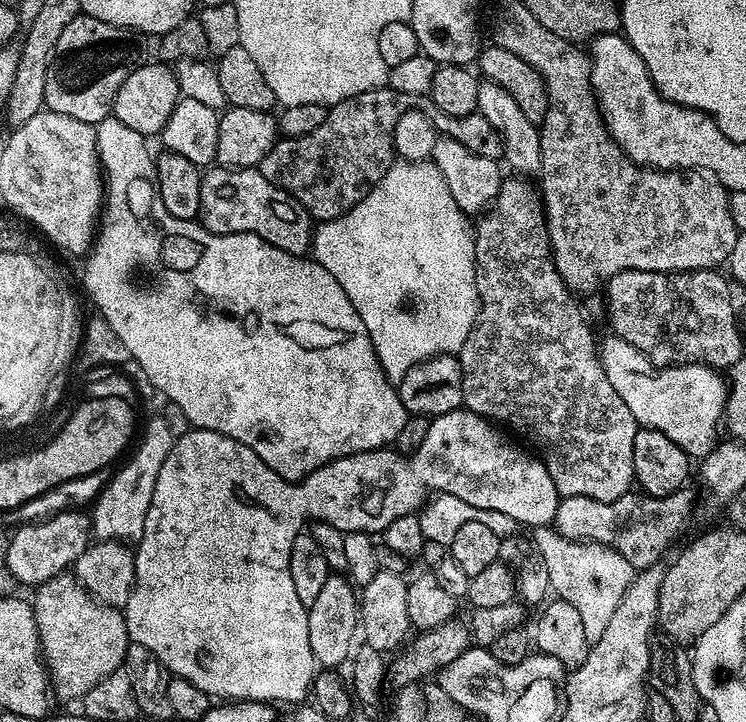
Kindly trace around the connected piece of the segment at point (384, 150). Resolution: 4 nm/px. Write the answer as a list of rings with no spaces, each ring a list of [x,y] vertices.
[[[385,86],[351,96],[342,102],[331,105],[326,114],[326,122],[322,122],[322,126],[318,126],[318,130],[310,130],[310,134],[304,134],[302,138],[285,136],[277,139],[270,154],[266,154],[266,158],[262,158],[258,170],[262,174],[262,178],[266,178],[266,182],[291,194],[293,200],[308,211],[308,215],[312,217],[313,221],[333,220],[346,214],[358,202],[362,202],[362,198],[366,198],[366,194],[370,194],[370,190],[382,179],[386,170],[392,168],[394,163],[394,126],[398,122],[400,113],[412,109],[426,114],[426,118],[430,118],[430,122],[434,122],[439,135],[454,138],[454,142],[460,142],[462,146],[466,146],[466,150],[470,150],[474,154],[482,154],[482,158],[490,158],[494,161],[499,161],[503,157],[504,147],[500,136],[492,129],[490,122],[486,122],[486,118],[482,118],[480,112],[474,111],[462,118],[454,118],[450,114],[442,114],[442,110],[438,110],[438,106],[434,106],[431,98],[417,99],[415,96],[397,96],[393,88]]]

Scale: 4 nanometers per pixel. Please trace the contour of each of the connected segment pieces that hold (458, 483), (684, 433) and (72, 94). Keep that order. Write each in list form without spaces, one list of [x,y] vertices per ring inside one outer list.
[[[461,406],[454,412],[435,417],[426,430],[425,440],[409,456],[401,455],[391,447],[380,448],[376,452],[359,452],[353,456],[338,458],[314,470],[305,480],[299,482],[284,480],[277,472],[270,470],[270,466],[266,466],[266,462],[262,462],[262,458],[258,458],[254,450],[242,446],[242,442],[234,442],[234,438],[226,438],[226,434],[218,434],[205,428],[192,428],[186,435],[175,437],[166,462],[162,462],[162,470],[158,470],[158,482],[154,482],[154,498],[146,514],[146,526],[140,539],[134,544],[136,581],[130,598],[122,609],[129,641],[138,646],[146,646],[146,650],[153,652],[173,677],[186,678],[186,682],[194,682],[198,690],[206,690],[208,696],[219,698],[221,701],[275,702],[277,705],[288,704],[287,706],[296,706],[307,701],[318,665],[314,658],[314,650],[310,650],[308,609],[302,606],[302,602],[298,602],[294,581],[290,579],[290,546],[294,546],[294,538],[298,538],[298,534],[305,531],[309,522],[329,524],[345,534],[349,532],[380,534],[386,526],[390,526],[390,522],[394,522],[394,518],[419,513],[422,505],[429,499],[430,493],[453,495],[462,502],[482,510],[498,510],[506,519],[520,526],[529,524],[529,529],[532,530],[551,525],[555,521],[556,511],[562,499],[554,486],[554,478],[550,478],[543,460],[537,458],[531,451],[528,453],[515,448],[503,434],[505,435],[493,421],[485,420],[483,416],[469,412],[467,408]]]
[[[608,334],[608,337],[601,343],[599,341],[598,355],[602,370],[606,374],[606,378],[610,380],[610,386],[614,386],[614,390],[618,390],[618,398],[622,398],[622,402],[626,402],[630,414],[634,414],[639,427],[653,428],[666,434],[666,438],[670,438],[670,442],[678,442],[678,446],[682,446],[682,450],[689,458],[703,458],[710,454],[712,448],[716,447],[718,443],[716,424],[718,428],[724,415],[724,402],[728,397],[729,389],[725,377],[723,380],[720,377],[723,375],[717,369],[710,368],[707,364],[654,366],[648,357],[643,356],[634,346],[630,346],[630,342],[618,338],[614,334]]]
[[[78,15],[74,22],[62,30],[62,38],[58,38],[58,46],[54,46],[54,54],[50,58],[50,66],[46,70],[46,98],[44,107],[47,111],[66,114],[66,118],[78,118],[78,122],[86,122],[93,126],[103,124],[106,117],[112,115],[112,100],[118,94],[118,86],[130,78],[135,68],[145,63],[144,48],[140,45],[141,37],[129,28],[110,26],[93,16]]]

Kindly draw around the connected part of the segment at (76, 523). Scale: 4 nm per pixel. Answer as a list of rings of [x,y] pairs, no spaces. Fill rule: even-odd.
[[[79,509],[60,512],[35,524],[19,525],[9,537],[7,568],[19,585],[36,588],[73,567],[91,540],[91,517]]]

